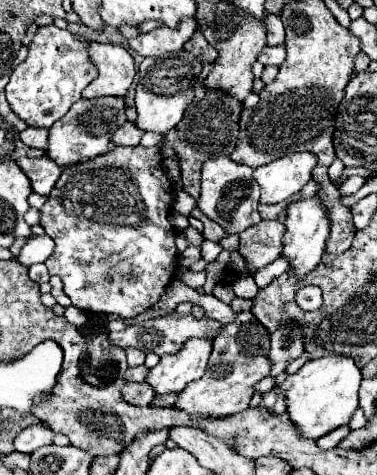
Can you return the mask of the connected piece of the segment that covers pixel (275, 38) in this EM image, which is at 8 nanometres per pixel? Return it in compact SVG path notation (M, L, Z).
M264 16L266 26L268 26L268 46L280 46L286 40L286 32L284 32L284 24L278 16Z

